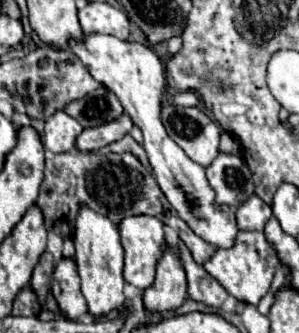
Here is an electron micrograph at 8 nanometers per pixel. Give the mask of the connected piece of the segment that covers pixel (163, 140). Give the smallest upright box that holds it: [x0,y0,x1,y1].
[144,135,236,247]

